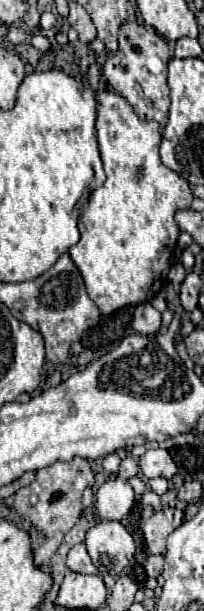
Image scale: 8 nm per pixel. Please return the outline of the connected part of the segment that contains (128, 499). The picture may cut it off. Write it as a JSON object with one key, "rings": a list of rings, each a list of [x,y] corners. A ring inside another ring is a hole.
{"rings":[[[124,478],[104,482],[96,492],[96,514],[102,520],[122,520],[132,508],[136,496],[134,488]]]}

